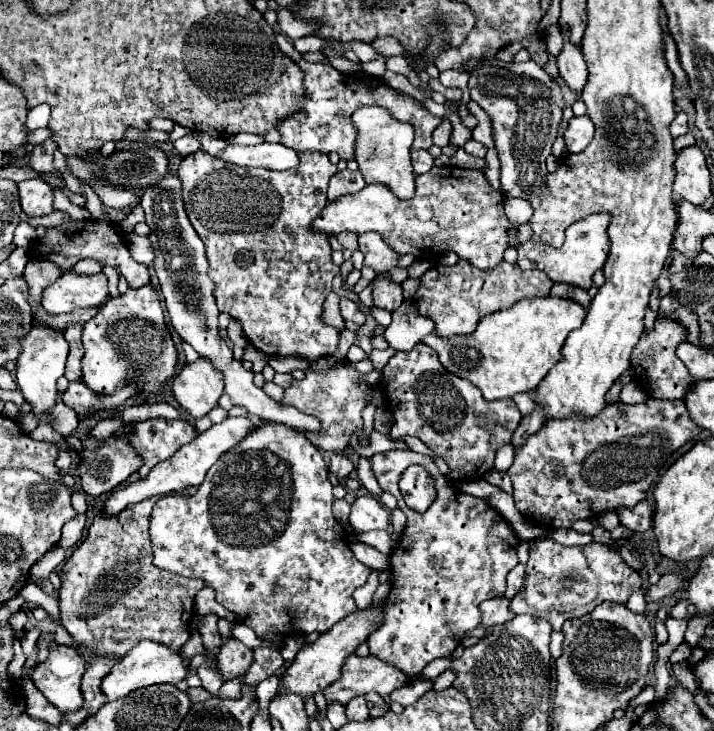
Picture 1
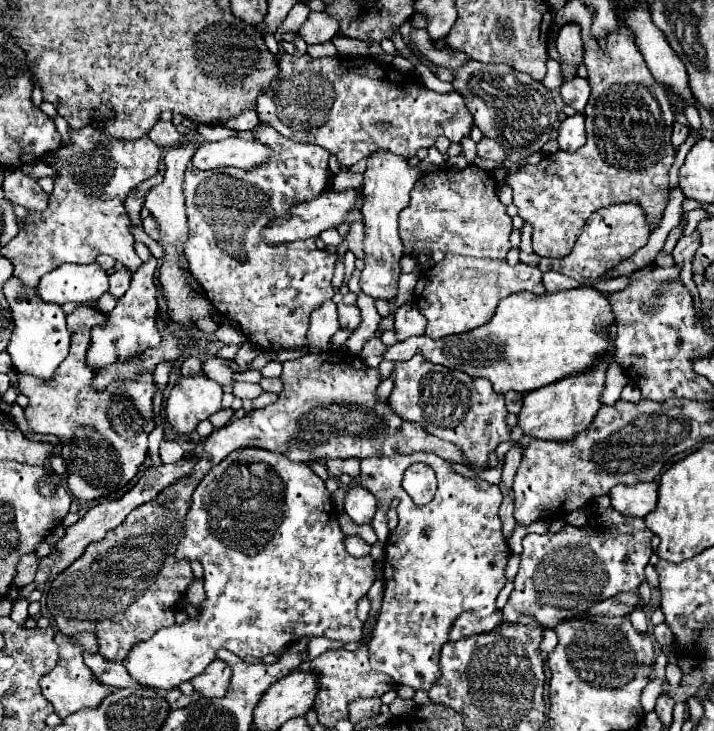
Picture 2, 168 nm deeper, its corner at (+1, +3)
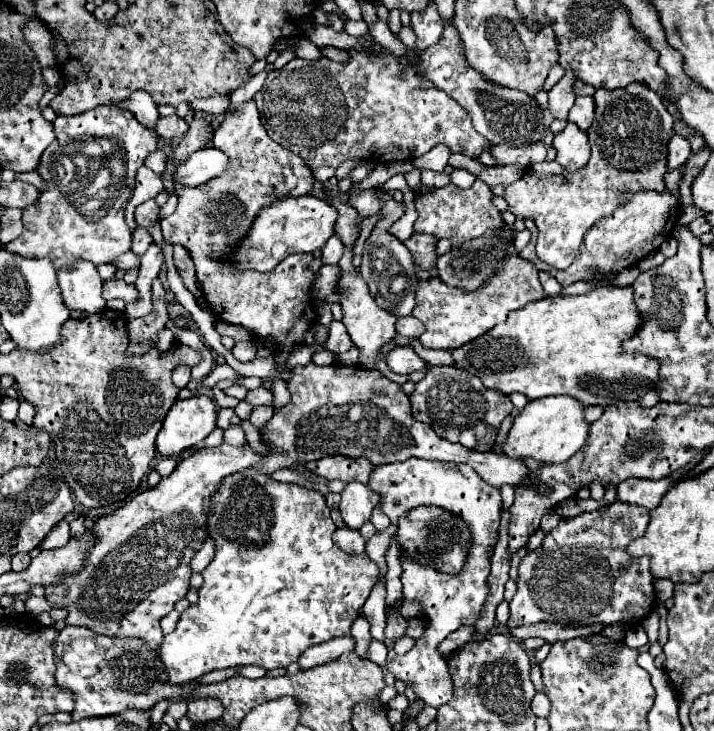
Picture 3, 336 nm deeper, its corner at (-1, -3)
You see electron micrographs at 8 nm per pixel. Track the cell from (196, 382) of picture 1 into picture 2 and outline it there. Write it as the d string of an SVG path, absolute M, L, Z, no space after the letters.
M207 375L179 377L167 403L167 421L177 433L195 431L197 423L221 409L223 387Z

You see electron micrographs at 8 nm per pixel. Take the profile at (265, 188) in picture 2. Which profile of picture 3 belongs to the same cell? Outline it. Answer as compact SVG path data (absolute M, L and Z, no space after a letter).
M247 101L235 111L227 111L225 119L213 133L213 147L229 157L229 167L215 179L199 187L177 187L177 211L161 219L167 243L183 245L197 267L205 303L209 311L225 323L241 325L253 335L273 339L275 347L297 347L303 343L307 329L317 319L311 303L311 283L315 273L307 269L313 261L309 255L291 255L283 259L271 273L235 271L223 261L235 245L247 235L255 215L267 203L283 197L309 195L313 187L311 171L291 151L279 147L265 131L255 101Z

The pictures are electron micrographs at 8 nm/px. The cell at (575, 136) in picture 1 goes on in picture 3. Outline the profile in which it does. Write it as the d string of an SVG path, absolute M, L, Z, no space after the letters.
M567 123L567 127L555 135L553 147L557 149L557 163L565 167L567 171L579 171L587 165L589 159L589 143L587 135L579 131L573 123Z

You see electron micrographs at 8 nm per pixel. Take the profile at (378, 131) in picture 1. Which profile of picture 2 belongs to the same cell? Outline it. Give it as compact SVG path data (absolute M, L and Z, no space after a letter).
M375 151L367 157L367 171L363 181L365 205L363 205L363 223L365 223L365 269L361 275L361 289L371 297L393 299L397 295L399 283L399 259L403 257L403 245L397 233L397 215L409 205L409 193L415 181L421 177L421 169L409 165L409 159L393 155L391 151Z

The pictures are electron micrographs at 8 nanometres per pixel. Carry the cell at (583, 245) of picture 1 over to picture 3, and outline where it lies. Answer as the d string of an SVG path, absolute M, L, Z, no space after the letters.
M665 189L661 193L657 191L639 191L635 195L631 195L631 199L627 199L625 203L621 203L609 217L599 219L583 237L583 245L579 251L579 257L563 271L539 261L536 255L536 236L535 223L531 223L531 219L525 221L525 227L531 231L531 241L529 245L519 253L521 259L527 259L529 263L533 263L537 269L549 271L563 287L575 283L575 281L583 281L587 277L591 277L591 267L601 269L601 271L621 271L627 267L635 267L641 259L645 259L649 253L657 251L659 245L669 237L671 229L677 225L677 215L679 215L681 203L677 201L677 197Z

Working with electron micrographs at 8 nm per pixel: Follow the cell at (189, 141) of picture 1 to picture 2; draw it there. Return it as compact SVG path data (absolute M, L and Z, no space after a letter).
M157 121L155 127L149 131L149 139L159 145L159 147L165 147L165 149L171 149L171 147L177 147L183 143L183 135L175 129L175 125L169 121Z

